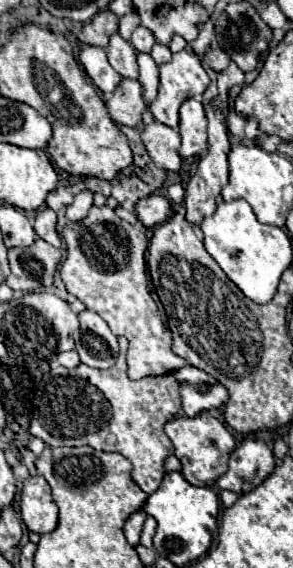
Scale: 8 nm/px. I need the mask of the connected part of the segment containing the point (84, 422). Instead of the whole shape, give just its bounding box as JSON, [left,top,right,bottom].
[29,337,179,494]

